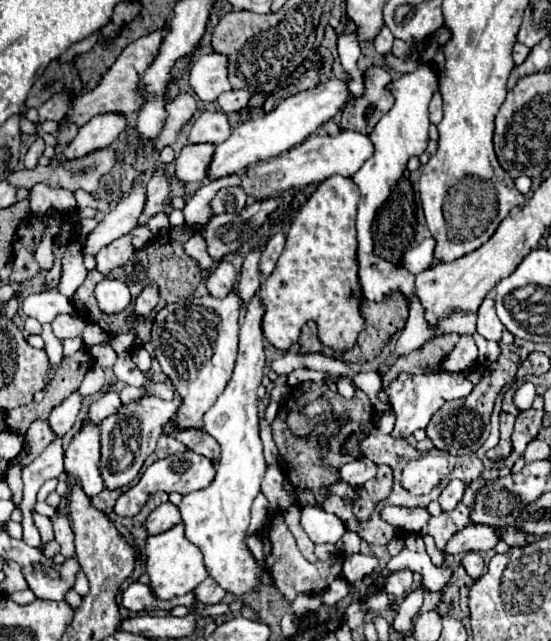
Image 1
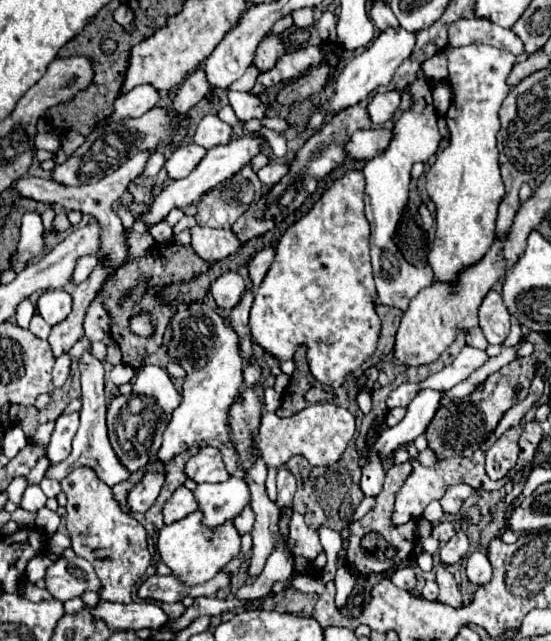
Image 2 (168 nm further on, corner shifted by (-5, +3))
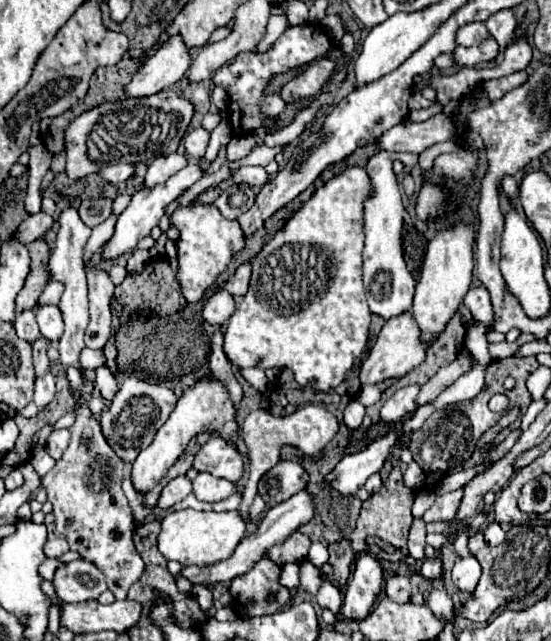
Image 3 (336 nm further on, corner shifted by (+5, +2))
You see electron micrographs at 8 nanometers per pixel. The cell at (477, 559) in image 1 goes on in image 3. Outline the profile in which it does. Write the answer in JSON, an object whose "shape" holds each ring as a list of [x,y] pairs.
{"shape":[[[468,555],[468,557],[458,557],[452,569],[452,581],[460,591],[474,591],[478,581],[482,575],[482,567],[476,561],[476,557]]]}

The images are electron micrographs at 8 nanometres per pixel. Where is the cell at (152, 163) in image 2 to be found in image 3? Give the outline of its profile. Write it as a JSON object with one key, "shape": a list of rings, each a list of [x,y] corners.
{"shape":[[[112,165],[112,167],[104,167],[100,171],[100,175],[108,181],[108,183],[118,183],[118,181],[128,181],[136,171],[136,165]]]}

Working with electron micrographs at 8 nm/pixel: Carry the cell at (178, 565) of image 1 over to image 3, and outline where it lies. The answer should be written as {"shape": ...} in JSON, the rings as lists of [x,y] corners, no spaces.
{"shape":[[[182,509],[182,511],[168,513],[162,519],[162,529],[158,533],[158,551],[168,561],[178,561],[182,567],[190,567],[190,565],[210,567],[214,563],[226,561],[234,553],[244,533],[246,533],[246,527],[238,511],[214,513],[214,511]]]}

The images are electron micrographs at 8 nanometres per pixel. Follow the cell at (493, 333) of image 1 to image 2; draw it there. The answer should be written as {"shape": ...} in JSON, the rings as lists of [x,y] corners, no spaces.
{"shape":[[[490,290],[478,310],[480,328],[490,344],[502,344],[510,332],[510,314],[496,290]]]}

